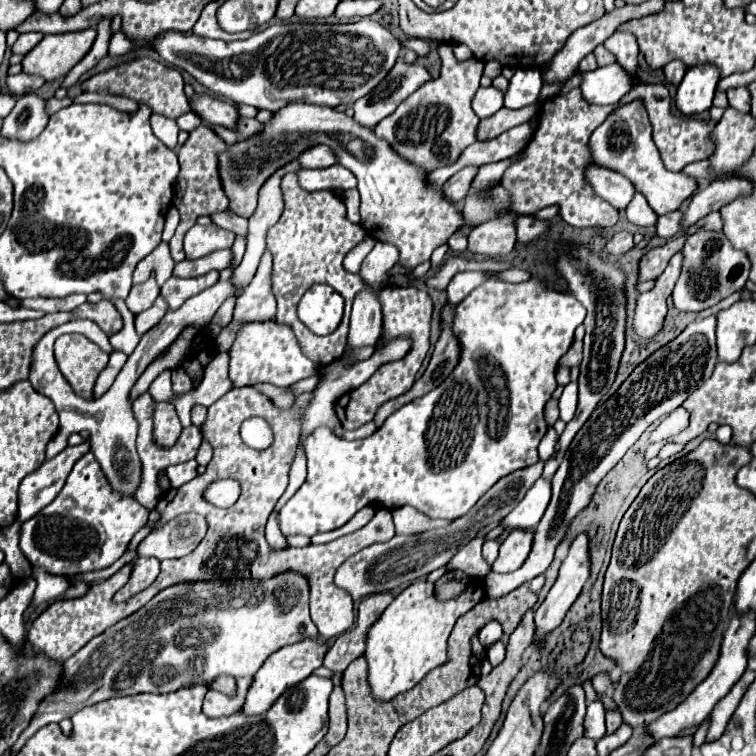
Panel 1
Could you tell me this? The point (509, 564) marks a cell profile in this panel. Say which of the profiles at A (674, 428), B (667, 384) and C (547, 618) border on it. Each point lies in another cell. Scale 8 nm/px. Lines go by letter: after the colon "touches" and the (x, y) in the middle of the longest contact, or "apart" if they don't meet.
A: apart
B: touches (522, 564)
C: apart

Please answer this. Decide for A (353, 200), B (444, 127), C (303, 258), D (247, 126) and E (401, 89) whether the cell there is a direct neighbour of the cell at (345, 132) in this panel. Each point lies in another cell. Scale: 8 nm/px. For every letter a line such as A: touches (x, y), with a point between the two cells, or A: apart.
A: touches (359, 204)
B: touches (396, 152)
C: touches (363, 228)
D: touches (254, 135)
E: touches (360, 124)

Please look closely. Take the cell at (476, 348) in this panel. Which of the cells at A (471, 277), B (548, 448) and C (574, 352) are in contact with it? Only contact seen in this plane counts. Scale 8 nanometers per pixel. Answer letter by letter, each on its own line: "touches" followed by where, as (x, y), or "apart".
A: touches (473, 289)
B: touches (539, 443)
C: touches (565, 353)

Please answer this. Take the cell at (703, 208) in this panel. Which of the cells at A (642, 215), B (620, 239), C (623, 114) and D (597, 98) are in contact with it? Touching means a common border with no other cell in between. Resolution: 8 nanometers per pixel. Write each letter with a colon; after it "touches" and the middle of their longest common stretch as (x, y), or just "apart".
A: apart
B: apart
C: touches (693, 193)
D: apart

